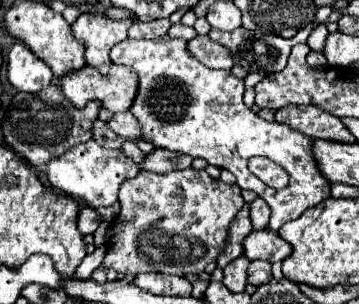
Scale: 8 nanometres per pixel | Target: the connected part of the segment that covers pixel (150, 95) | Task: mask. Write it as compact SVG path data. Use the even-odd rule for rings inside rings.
M167 35L143 41L125 39L111 49L109 57L113 63L131 67L139 75L139 89L129 111L141 125L141 139L155 147L203 157L211 165L229 169L241 189L253 189L269 203L271 231L277 231L283 223L329 197L329 183L319 175L311 155L311 139L287 125L259 119L243 103L243 79L233 77L229 71L203 67L187 53L183 39ZM253 155L263 155L279 163L289 173L289 185L285 189L273 189L257 179L247 167Z

